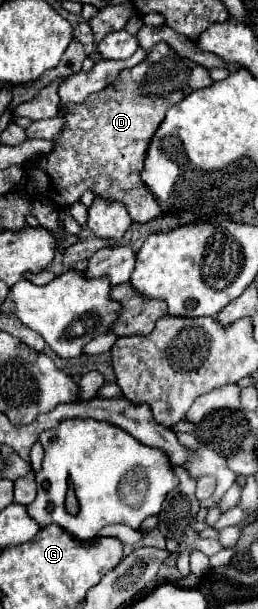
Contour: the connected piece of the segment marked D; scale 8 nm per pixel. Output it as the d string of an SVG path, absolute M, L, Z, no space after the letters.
M155 44L143 62L123 70L119 78L99 94L87 96L83 104L65 104L59 108L63 130L53 138L53 148L29 162L29 180L35 184L35 196L49 200L55 208L67 208L91 190L97 198L121 202L133 222L145 224L161 214L161 206L139 178L147 146L163 122L169 106L187 96L187 90L199 90L213 80L209 72L177 56L167 44Z

